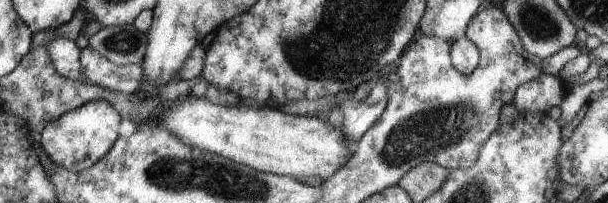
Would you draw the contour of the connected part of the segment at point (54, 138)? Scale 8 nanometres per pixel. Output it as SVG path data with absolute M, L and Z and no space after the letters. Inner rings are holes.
M106 98L95 99L78 109L50 120L40 132L40 145L44 153L57 166L72 172L81 172L92 167L110 151L112 144L119 138L121 115Z

